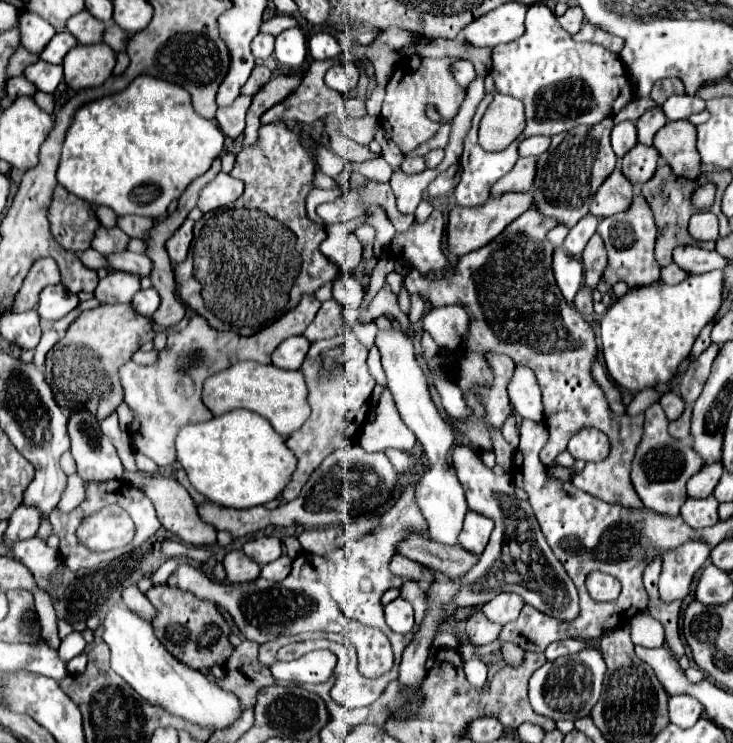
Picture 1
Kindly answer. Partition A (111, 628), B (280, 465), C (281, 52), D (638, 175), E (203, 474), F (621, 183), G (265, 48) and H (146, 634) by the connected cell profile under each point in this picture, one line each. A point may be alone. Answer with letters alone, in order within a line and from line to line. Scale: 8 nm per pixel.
A H
B E
C
D
F
G

